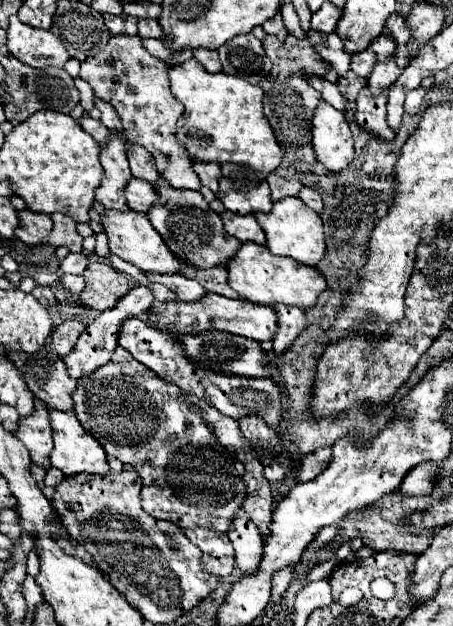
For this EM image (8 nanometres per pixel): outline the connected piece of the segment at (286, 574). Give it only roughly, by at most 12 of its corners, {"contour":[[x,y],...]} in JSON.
{"contour":[[294,568],[274,574],[272,602],[278,602],[292,580]]}

